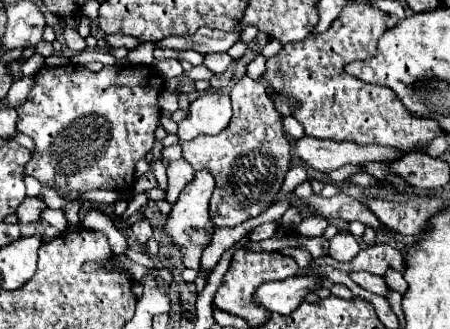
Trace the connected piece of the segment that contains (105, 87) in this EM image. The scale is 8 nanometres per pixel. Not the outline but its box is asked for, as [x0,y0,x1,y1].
[16,64,164,192]

